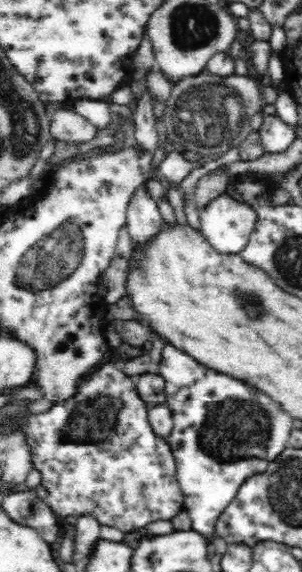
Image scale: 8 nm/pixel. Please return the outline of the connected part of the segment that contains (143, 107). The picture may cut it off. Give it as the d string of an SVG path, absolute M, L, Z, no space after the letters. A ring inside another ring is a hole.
M147 90L136 107L137 112L134 116L135 140L139 147L143 146L143 148L154 154L159 148L159 137L157 136L157 129L155 129L156 116Z

